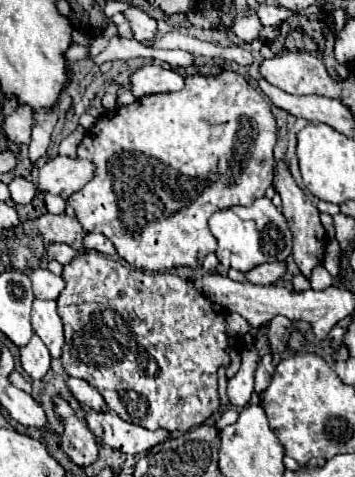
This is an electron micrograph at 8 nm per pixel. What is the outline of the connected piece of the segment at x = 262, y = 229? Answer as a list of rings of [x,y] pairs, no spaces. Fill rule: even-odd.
[[[259,198],[253,206],[231,206],[227,210],[217,210],[209,218],[209,228],[219,242],[215,252],[219,263],[227,268],[247,272],[263,262],[273,262],[277,256],[291,254],[293,234],[287,218],[269,198]]]

